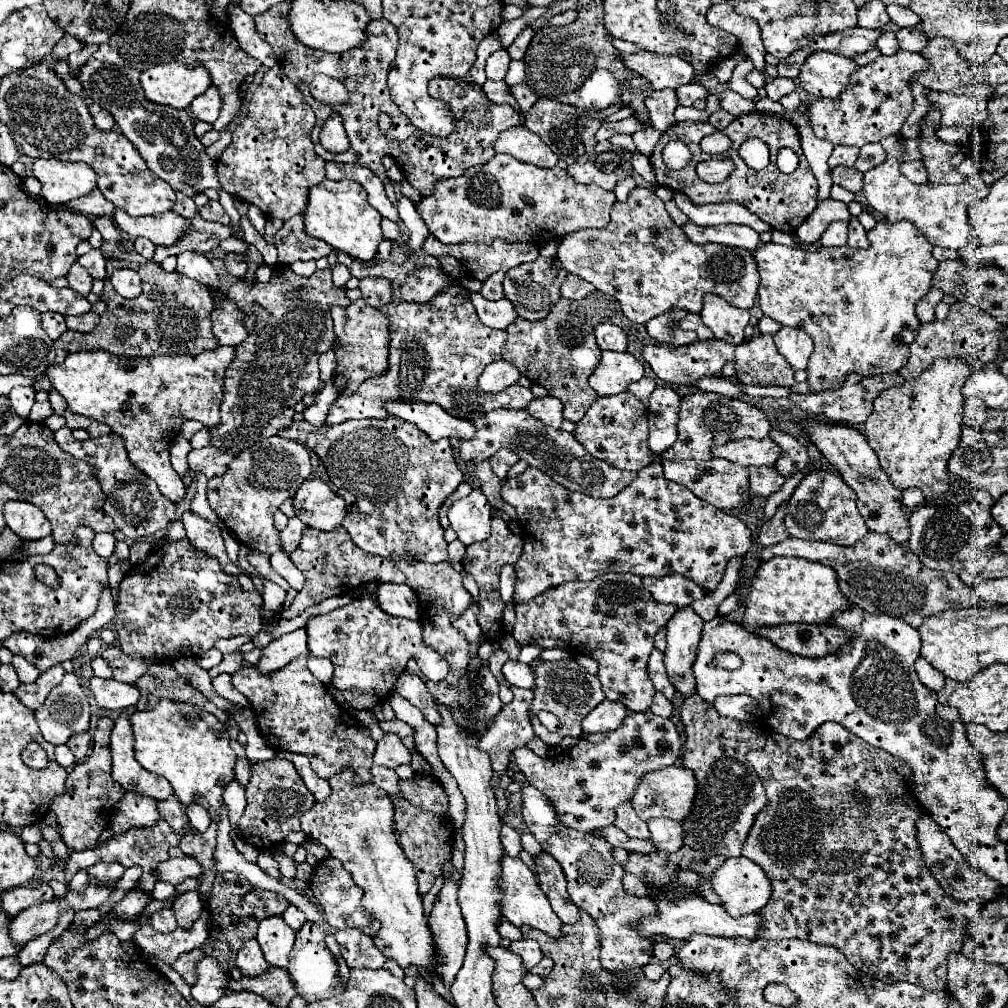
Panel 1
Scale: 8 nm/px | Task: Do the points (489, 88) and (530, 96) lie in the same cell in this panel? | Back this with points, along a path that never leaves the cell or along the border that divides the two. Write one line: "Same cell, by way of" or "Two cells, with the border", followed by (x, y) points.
Two cells, with the border (510, 87), (510, 95), (513, 98), (515, 98), (515, 100), (517, 100), (520, 109)

